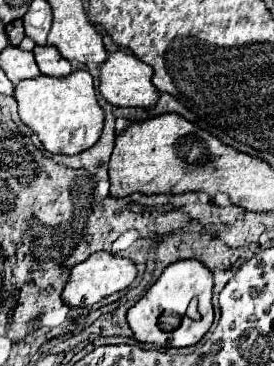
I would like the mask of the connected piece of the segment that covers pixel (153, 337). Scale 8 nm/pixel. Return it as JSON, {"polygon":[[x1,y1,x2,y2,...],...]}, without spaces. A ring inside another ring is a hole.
{"polygon":[[184,259,184,261,170,263,164,269,164,273,158,277,158,281,146,291,146,295,128,311,128,325,134,331,136,341,154,343,158,347,196,345,206,335,206,331,210,329,212,319,214,319,214,311,212,311,212,273,200,261,194,261,194,259],[192,297,198,299,198,311,202,315,200,321,192,321,190,317,186,317,186,309,188,309,188,303,192,301],[166,309,176,309,178,311,178,315,182,317,180,329,170,331,170,333,158,329,158,317]]}

